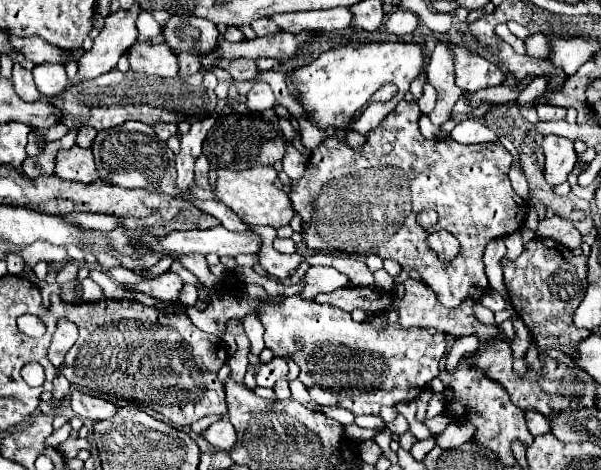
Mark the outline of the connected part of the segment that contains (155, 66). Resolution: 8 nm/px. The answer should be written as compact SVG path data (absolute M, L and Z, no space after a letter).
M135 42L129 54L131 70L161 78L175 78L179 72L177 54L167 44Z

